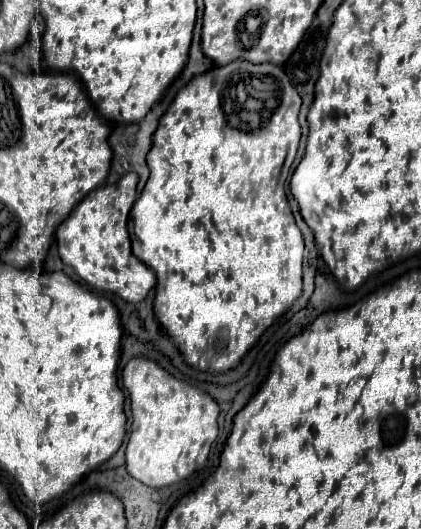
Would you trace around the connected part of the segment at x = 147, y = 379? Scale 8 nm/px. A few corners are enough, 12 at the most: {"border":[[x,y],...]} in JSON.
{"border":[[133,357],[127,473],[167,487],[203,469],[219,403]]}

